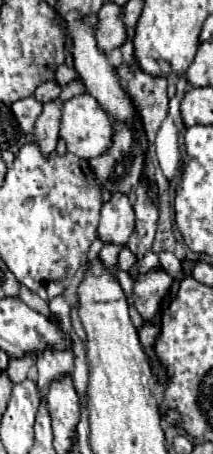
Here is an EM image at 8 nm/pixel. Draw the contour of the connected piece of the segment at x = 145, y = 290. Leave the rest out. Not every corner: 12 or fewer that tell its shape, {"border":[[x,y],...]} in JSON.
{"border":[[161,268],[137,278],[133,304],[143,318],[159,312],[173,278]]}

